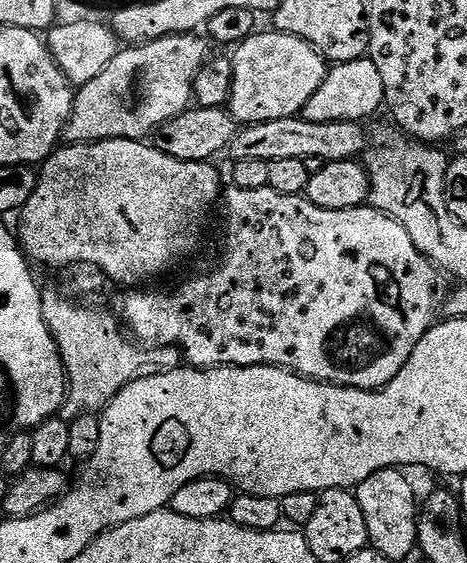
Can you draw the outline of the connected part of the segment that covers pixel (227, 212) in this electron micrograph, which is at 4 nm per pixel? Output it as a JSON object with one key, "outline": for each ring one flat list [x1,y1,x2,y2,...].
{"outline":[[233,185,225,188,220,199,220,211,221,207,222,227,226,230,226,248,222,251,222,260,219,261,218,267,204,272,203,275,194,275,191,279,184,280,175,291,130,289,125,292,120,319,128,328,129,334,139,344,153,345,155,348,173,347,176,344,185,362,191,367,251,367,252,365,284,367,287,371,296,371,305,379,315,379,318,383,334,383,337,387,376,391,388,386,392,377,396,377,396,373,404,369,404,365,418,347,420,337,424,337,424,333,428,333,428,329,434,326,439,318,438,310,441,307,443,310,447,302,447,276,427,255,422,255,420,249,416,249,404,225,400,225,383,211,377,211,375,207,363,205,352,209,320,209,302,195,281,195,270,187,241,191]]}

